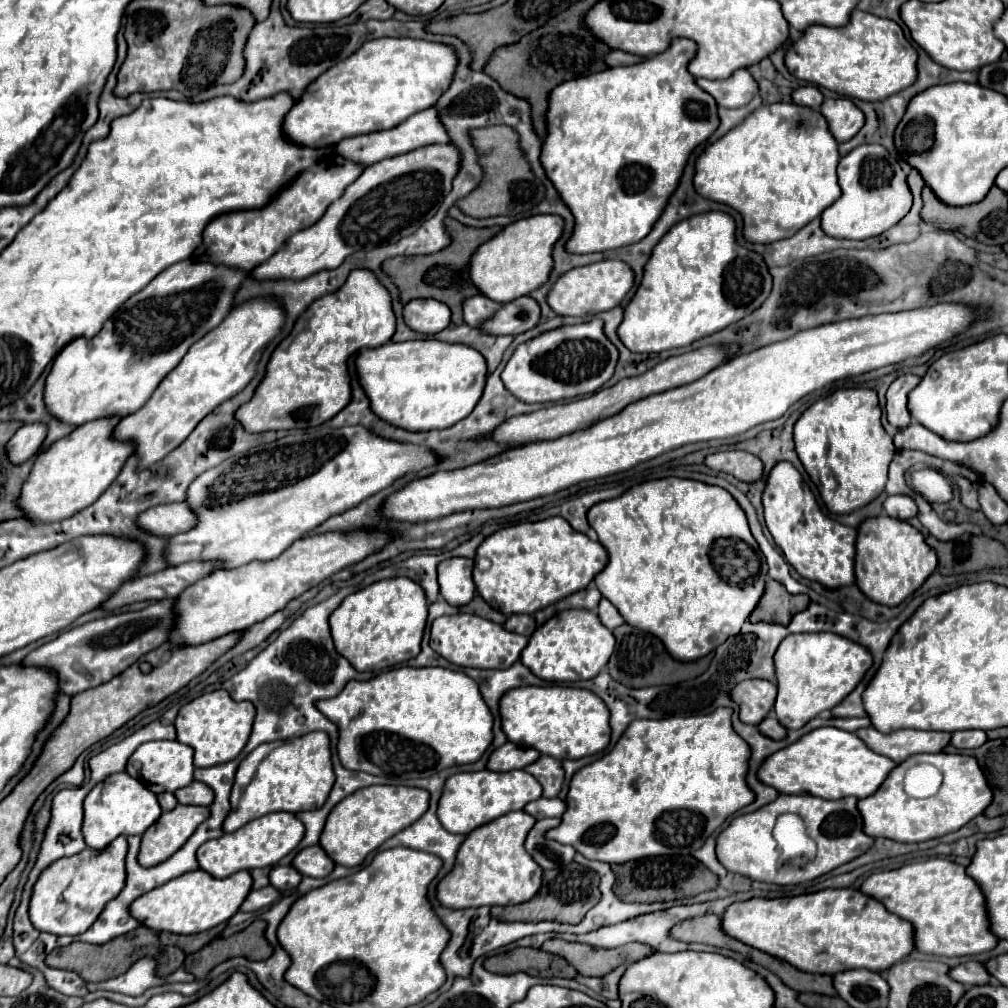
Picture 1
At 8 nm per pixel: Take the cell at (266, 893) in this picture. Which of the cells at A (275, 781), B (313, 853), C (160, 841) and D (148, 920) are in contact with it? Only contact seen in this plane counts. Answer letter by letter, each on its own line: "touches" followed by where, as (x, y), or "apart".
A: apart
B: apart
C: apart
D: touches (244, 899)

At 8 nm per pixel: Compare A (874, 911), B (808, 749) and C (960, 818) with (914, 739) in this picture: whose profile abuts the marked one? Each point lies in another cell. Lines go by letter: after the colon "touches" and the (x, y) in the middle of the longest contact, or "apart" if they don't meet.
A: apart
B: touches (872, 749)
C: touches (919, 753)

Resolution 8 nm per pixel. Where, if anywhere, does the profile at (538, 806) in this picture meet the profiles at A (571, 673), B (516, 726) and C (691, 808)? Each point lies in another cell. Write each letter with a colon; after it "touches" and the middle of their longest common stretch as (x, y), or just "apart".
A: apart
B: apart
C: touches (564, 810)

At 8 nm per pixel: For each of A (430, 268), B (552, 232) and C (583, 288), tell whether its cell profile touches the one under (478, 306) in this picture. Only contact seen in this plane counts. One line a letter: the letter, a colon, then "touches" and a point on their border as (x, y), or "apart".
A: touches (461, 306)
B: touches (490, 298)
C: apart

